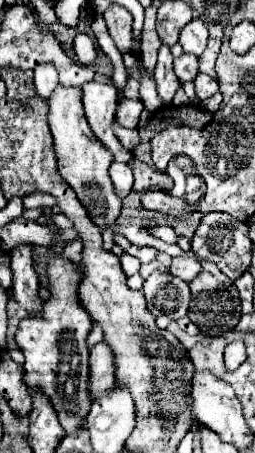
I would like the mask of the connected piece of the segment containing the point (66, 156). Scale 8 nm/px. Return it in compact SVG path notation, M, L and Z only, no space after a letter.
M60 84L52 92L50 100L50 114L48 114L48 124L50 132L54 136L54 152L58 158L58 170L60 176L70 184L70 188L76 192L78 200L86 208L88 216L96 226L112 224L116 222L122 202L114 192L112 180L108 176L108 168L112 164L110 150L94 136L90 130L84 110L82 110L82 88L62 88Z

